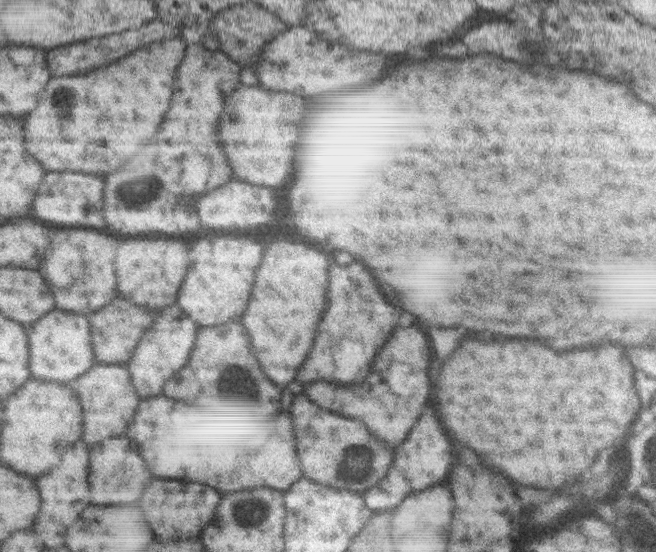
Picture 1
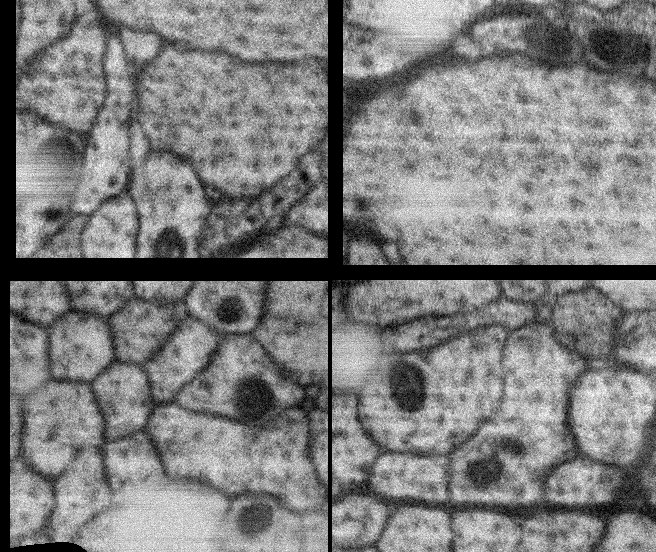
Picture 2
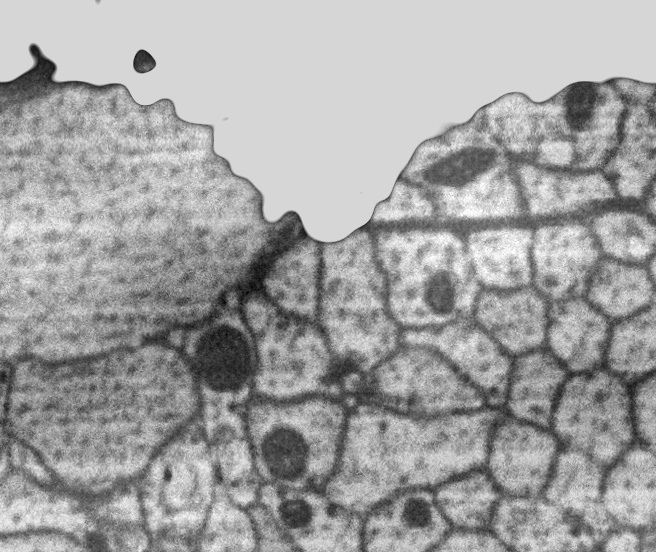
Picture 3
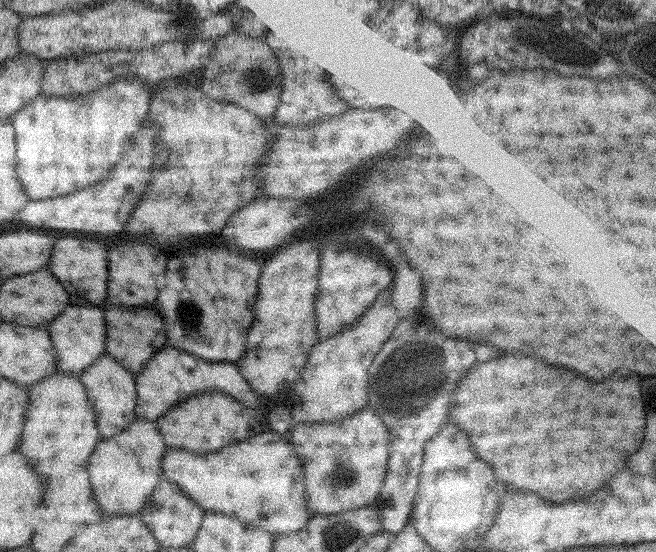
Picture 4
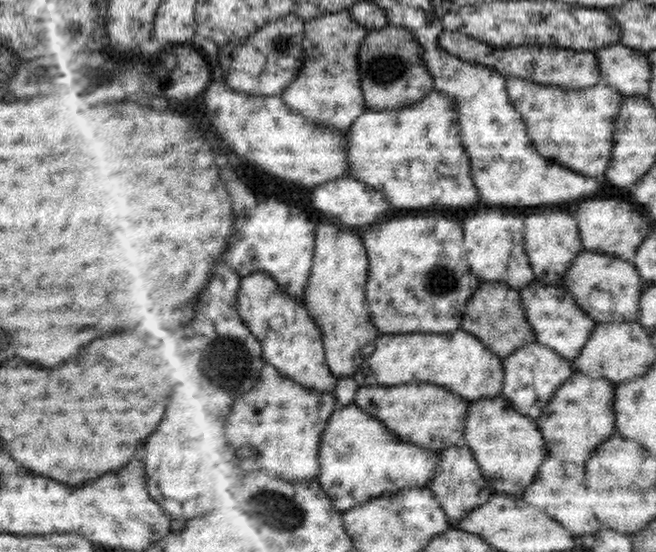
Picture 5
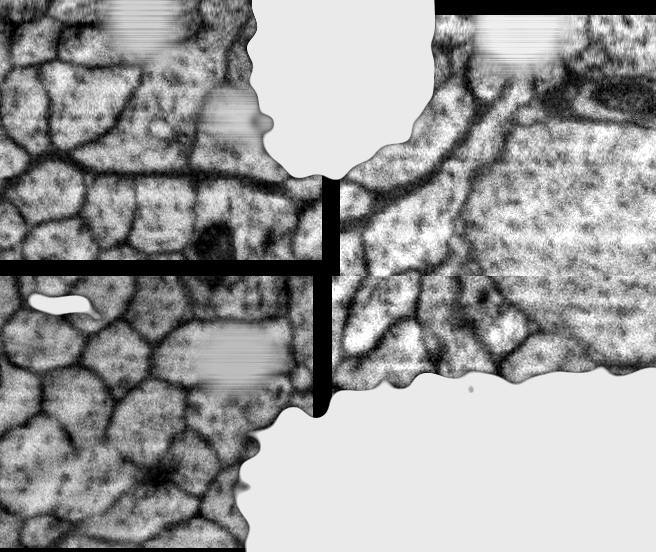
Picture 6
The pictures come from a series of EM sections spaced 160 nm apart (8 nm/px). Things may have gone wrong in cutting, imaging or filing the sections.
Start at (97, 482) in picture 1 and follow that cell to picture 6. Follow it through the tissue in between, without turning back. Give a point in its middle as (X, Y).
(142, 425)

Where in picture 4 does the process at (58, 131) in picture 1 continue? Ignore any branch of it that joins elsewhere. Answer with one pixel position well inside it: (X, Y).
(57, 148)

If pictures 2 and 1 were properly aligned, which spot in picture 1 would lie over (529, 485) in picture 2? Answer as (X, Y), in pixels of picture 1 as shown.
(198, 205)

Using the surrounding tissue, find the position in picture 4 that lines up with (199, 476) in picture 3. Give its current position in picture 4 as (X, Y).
(435, 500)

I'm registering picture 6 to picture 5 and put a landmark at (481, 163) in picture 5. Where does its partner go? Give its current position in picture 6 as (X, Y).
(171, 139)

